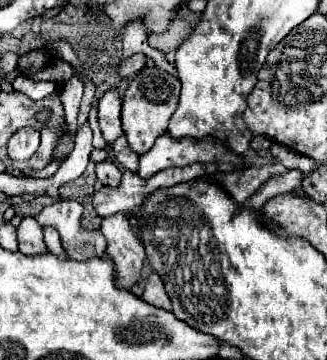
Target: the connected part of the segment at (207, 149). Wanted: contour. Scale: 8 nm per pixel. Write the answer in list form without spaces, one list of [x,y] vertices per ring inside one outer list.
[[[167,134],[159,136],[149,152],[141,156],[139,176],[151,178],[169,166],[189,166],[193,162],[243,162],[241,156],[231,154],[217,140],[175,140]]]

